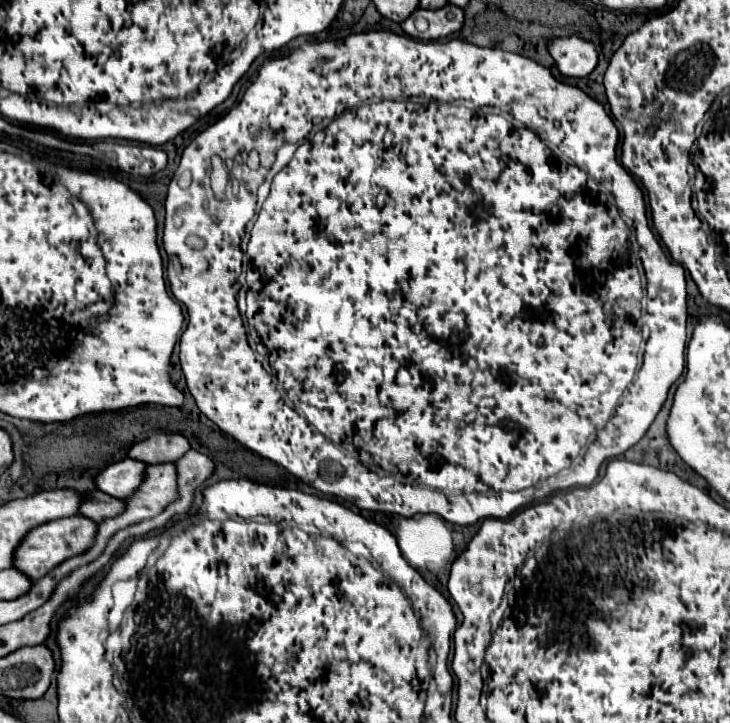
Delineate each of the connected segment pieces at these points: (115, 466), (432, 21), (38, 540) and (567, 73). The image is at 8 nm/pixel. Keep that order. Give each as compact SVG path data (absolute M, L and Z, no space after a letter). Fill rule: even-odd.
M123 459L117 463L111 463L109 467L105 467L95 479L95 487L111 497L125 497L125 493L133 493L133 489L137 489L137 485L141 483L141 461L133 461L133 459Z
M443 5L441 9L435 11L427 11L427 9L415 9L415 13L411 13L411 17L407 21L401 23L401 29L415 39L423 39L423 41L437 41L443 39L451 33L457 33L463 25L463 9L455 7L455 5ZM417 17L425 17L429 21L429 29L425 33L419 33L415 29L415 19Z
M63 517L63 519L55 519L49 523L43 523L35 529L31 529L21 543L17 545L15 553L13 553L13 567L21 573L25 573L31 581L37 581L37 577L43 577L45 573L49 573L49 569L53 569L53 565L59 565L61 561L65 561L65 557L73 557L77 553L81 553L81 549L89 547L89 541L93 541L93 525L97 525L95 521L85 521L85 517Z
M577 35L549 39L547 51L563 77L587 77L599 61L595 45Z

